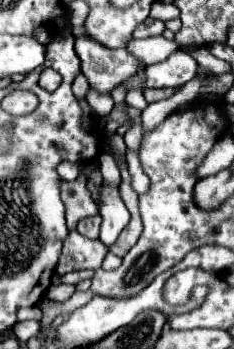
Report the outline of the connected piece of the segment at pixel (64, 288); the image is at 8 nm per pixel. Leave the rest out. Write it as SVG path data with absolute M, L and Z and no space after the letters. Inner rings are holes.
M51 285L51 287L47 289L45 297L53 299L53 301L65 301L65 299L69 299L73 293L75 293L75 285L61 285L61 287L53 287L53 285Z

